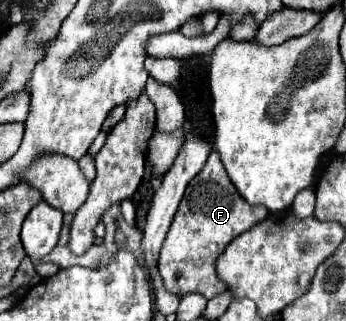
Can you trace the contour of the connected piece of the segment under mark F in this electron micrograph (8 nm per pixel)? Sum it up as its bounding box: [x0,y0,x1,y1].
[159,150,267,300]

